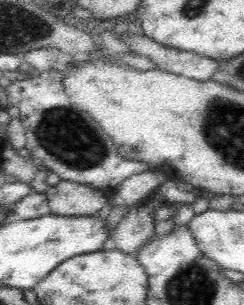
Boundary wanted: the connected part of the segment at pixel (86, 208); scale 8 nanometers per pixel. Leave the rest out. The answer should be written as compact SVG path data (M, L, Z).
M68 180L48 186L44 195L50 214L62 217L94 216L108 204L108 199L99 189Z

